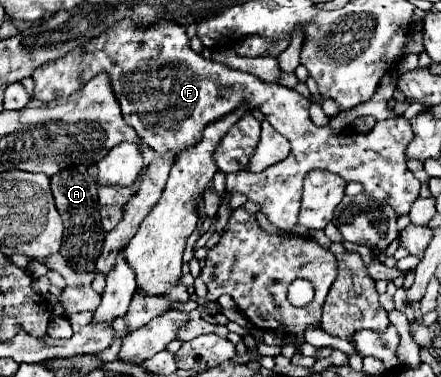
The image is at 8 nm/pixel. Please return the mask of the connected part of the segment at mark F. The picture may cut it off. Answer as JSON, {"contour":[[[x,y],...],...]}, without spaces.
{"contour":[[[123,19],[121,23],[103,31],[99,37],[89,39],[89,43],[75,47],[69,55],[37,67],[31,75],[33,81],[35,81],[33,99],[49,103],[49,101],[55,101],[57,97],[69,97],[73,91],[83,87],[93,75],[97,75],[101,71],[109,73],[109,77],[111,77],[113,91],[119,99],[125,121],[137,131],[137,135],[141,135],[143,143],[149,145],[157,153],[165,153],[165,151],[181,153],[183,149],[195,145],[197,141],[201,140],[203,127],[207,123],[221,119],[242,104],[245,104],[250,112],[259,109],[267,117],[267,121],[291,143],[291,153],[283,161],[279,161],[279,163],[275,163],[275,165],[271,165],[271,167],[267,167],[259,173],[251,173],[251,171],[227,173],[225,175],[225,191],[227,193],[241,193],[249,201],[257,203],[261,207],[261,211],[267,215],[269,223],[275,225],[277,229],[291,231],[295,227],[303,179],[313,169],[325,169],[329,173],[339,175],[345,181],[361,183],[363,193],[367,197],[377,199],[377,201],[385,201],[387,205],[393,207],[393,211],[397,215],[409,215],[411,205],[419,197],[421,183],[415,179],[415,175],[407,169],[407,163],[405,163],[407,161],[405,149],[413,139],[411,123],[405,117],[377,121],[375,127],[369,133],[349,133],[349,131],[335,133],[329,125],[319,127],[309,117],[309,99],[299,95],[295,89],[283,87],[279,83],[267,85],[267,83],[261,83],[261,79],[257,79],[249,73],[235,71],[235,69],[231,69],[223,63],[205,59],[201,53],[195,53],[191,49],[185,27],[181,27],[179,23],[157,21],[153,25],[133,25],[129,19]]]}

